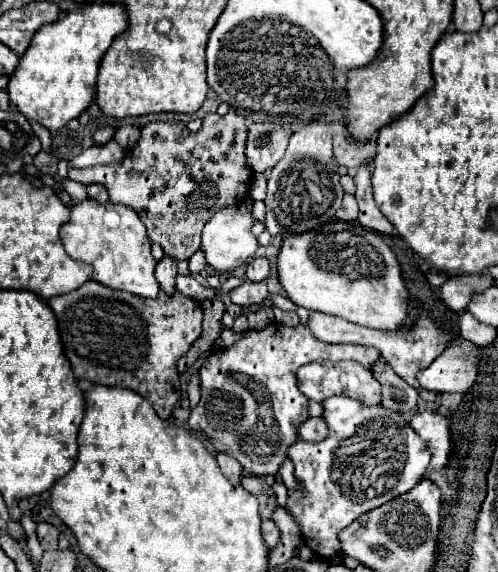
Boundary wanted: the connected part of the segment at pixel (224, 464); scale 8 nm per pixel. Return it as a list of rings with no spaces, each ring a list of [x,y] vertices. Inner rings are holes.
[[[215,453],[215,459],[217,459],[219,467],[221,467],[221,473],[223,473],[233,485],[237,485],[237,483],[241,481],[241,465],[239,465],[231,455],[227,455],[227,453]]]

